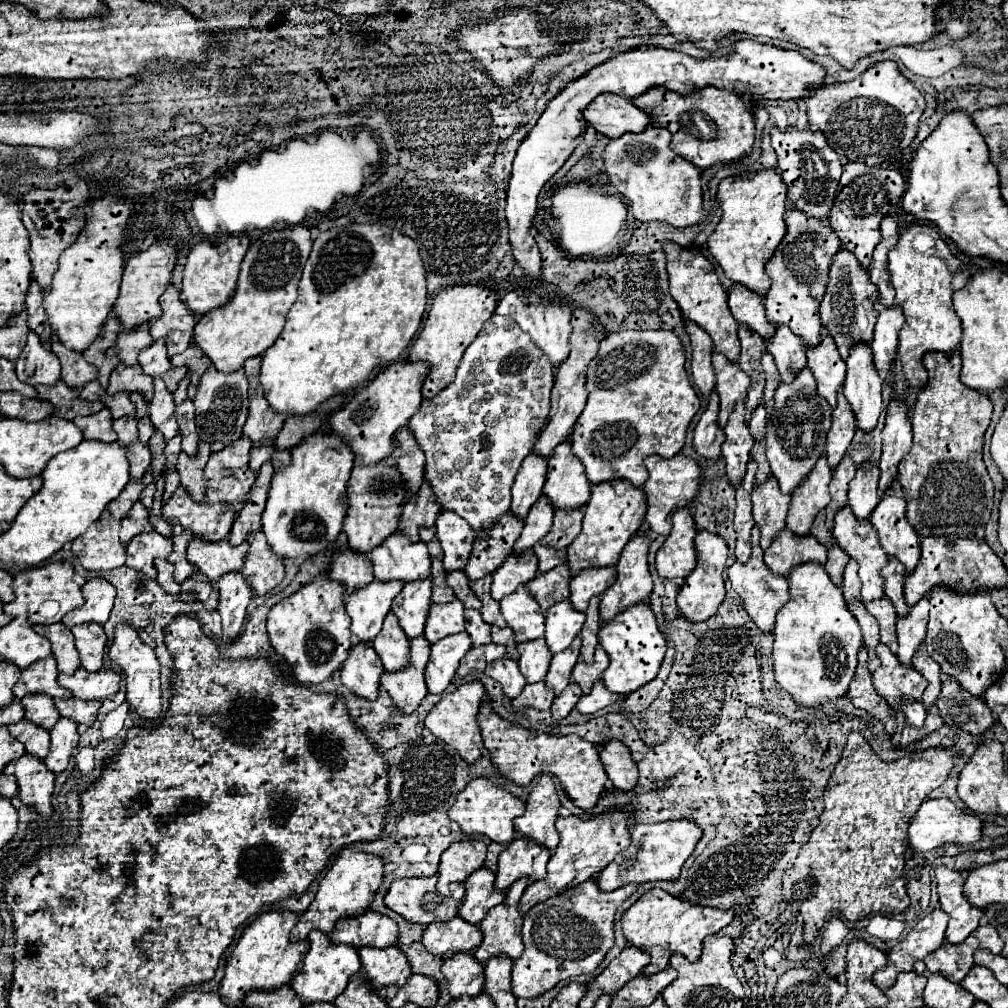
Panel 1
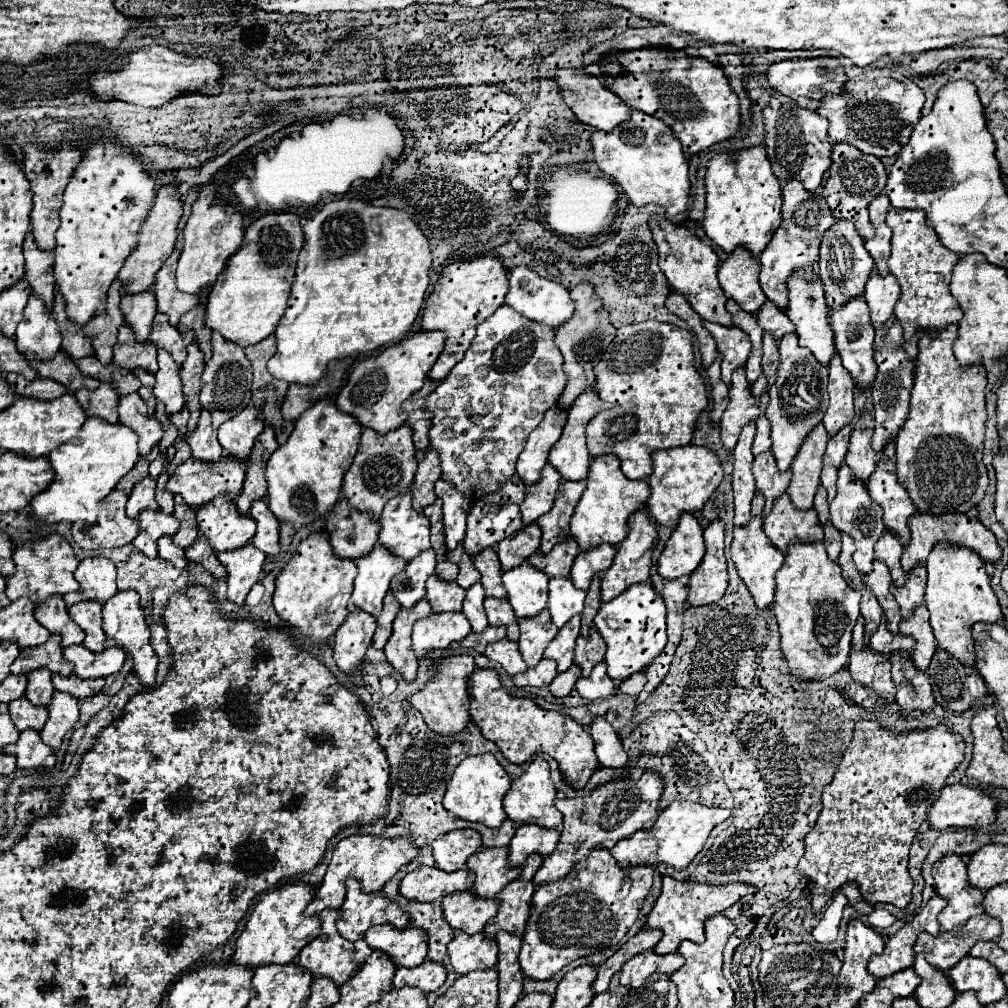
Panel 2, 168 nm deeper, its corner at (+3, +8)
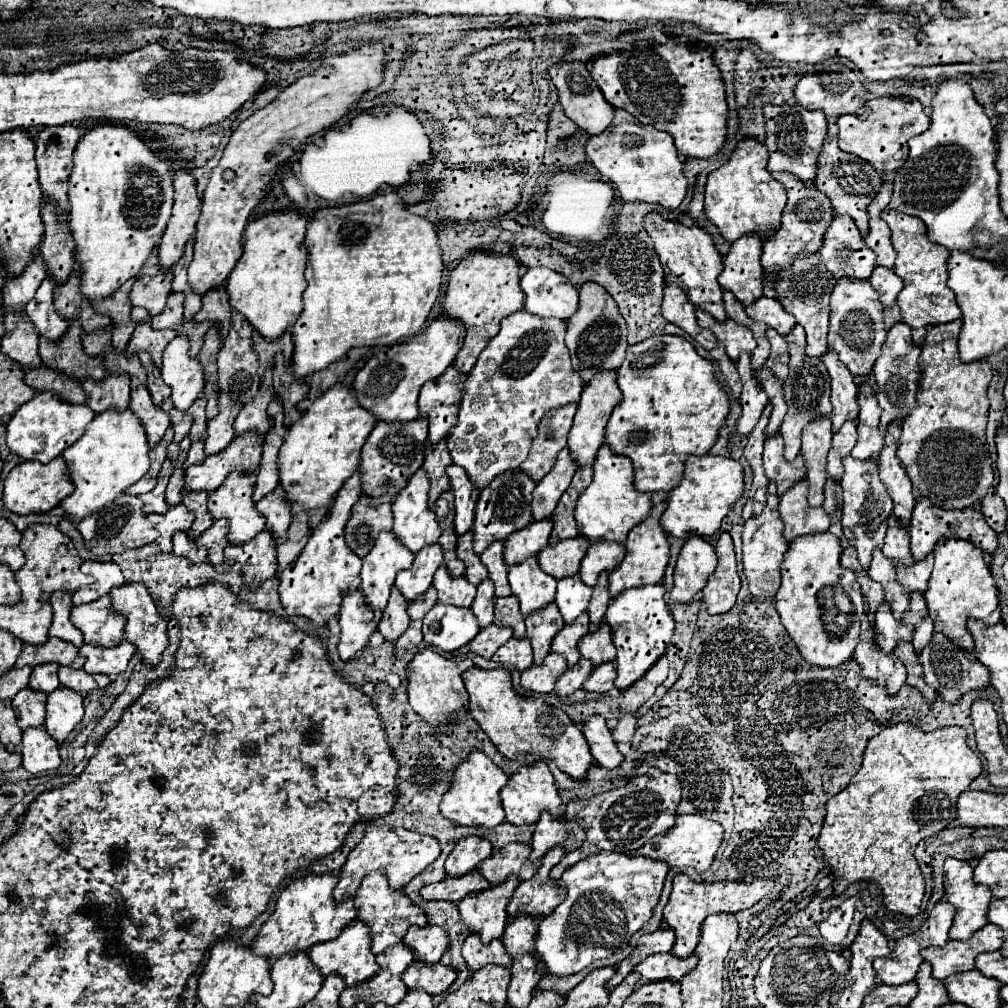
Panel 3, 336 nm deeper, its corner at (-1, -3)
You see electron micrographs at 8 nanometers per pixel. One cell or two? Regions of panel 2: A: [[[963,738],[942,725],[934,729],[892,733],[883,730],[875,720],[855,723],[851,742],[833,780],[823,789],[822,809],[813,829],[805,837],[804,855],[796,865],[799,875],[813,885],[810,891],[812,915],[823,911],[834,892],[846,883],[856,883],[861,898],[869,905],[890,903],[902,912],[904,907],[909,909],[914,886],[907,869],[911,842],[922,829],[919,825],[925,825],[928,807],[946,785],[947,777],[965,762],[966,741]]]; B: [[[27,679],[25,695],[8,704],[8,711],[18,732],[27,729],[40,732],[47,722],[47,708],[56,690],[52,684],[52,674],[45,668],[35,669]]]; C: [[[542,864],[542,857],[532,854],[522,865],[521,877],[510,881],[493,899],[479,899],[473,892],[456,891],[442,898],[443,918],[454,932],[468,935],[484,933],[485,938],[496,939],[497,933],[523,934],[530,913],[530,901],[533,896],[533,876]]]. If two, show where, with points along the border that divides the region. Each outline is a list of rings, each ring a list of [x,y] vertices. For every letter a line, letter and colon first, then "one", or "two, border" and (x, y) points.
A: one
B: two, border (23, 696), (34, 705), (46, 708)
C: two, border (494, 897), (498, 905), (497, 912), (483, 928), (482, 932)

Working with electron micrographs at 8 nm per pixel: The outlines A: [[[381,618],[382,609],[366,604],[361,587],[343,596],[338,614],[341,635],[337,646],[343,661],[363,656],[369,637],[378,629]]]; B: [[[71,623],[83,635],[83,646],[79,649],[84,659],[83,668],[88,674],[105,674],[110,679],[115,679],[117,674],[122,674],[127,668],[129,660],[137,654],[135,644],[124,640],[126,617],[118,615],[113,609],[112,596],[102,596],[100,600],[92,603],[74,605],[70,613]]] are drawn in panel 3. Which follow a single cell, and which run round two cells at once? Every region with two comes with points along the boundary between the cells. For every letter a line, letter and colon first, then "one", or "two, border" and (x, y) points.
A: one
B: two, border (123, 638), (119, 643), (111, 646), (84, 643)

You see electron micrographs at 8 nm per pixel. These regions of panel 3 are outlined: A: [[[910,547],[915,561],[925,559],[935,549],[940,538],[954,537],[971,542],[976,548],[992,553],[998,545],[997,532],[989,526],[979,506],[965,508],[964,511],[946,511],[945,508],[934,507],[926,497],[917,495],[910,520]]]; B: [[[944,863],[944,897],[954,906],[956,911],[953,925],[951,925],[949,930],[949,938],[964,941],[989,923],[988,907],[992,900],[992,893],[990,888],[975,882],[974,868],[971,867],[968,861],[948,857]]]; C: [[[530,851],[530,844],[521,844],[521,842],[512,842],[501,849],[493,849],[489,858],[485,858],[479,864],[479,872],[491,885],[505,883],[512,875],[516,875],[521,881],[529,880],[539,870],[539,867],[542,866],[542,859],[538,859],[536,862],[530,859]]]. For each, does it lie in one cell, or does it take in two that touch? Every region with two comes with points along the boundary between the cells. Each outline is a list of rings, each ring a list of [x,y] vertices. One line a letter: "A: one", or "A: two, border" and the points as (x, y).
A: one
B: one
C: one

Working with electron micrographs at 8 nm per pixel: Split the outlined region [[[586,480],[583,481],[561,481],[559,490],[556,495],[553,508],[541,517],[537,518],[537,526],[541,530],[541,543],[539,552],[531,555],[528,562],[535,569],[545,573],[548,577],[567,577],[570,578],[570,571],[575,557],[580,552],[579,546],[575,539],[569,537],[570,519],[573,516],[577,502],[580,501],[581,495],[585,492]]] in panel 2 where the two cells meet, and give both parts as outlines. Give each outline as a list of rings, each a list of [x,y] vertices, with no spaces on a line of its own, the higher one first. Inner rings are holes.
[[[586,480],[561,481],[553,508],[537,518],[542,534],[539,546],[542,555],[547,555],[555,545],[569,538],[570,519],[585,489]]]
[[[567,538],[551,549],[547,555],[537,552],[529,557],[528,562],[535,569],[545,573],[548,577],[570,578],[570,571],[575,557],[580,552],[575,539]]]

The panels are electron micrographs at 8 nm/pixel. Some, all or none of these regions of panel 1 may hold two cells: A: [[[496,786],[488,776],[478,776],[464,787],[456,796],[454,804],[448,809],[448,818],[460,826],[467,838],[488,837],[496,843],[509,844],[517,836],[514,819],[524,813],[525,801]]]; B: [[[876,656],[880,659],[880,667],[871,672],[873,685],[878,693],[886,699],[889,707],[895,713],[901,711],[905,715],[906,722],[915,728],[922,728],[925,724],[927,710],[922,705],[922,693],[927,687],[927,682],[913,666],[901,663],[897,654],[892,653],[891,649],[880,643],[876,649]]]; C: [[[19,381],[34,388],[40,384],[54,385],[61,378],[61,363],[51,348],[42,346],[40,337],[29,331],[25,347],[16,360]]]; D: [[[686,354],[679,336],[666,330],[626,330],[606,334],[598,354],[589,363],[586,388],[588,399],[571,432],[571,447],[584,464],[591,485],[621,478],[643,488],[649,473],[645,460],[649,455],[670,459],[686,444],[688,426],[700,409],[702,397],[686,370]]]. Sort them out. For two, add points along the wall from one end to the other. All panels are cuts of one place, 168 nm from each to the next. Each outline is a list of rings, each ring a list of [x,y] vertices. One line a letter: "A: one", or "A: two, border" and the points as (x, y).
A: one
B: one
C: one
D: one

